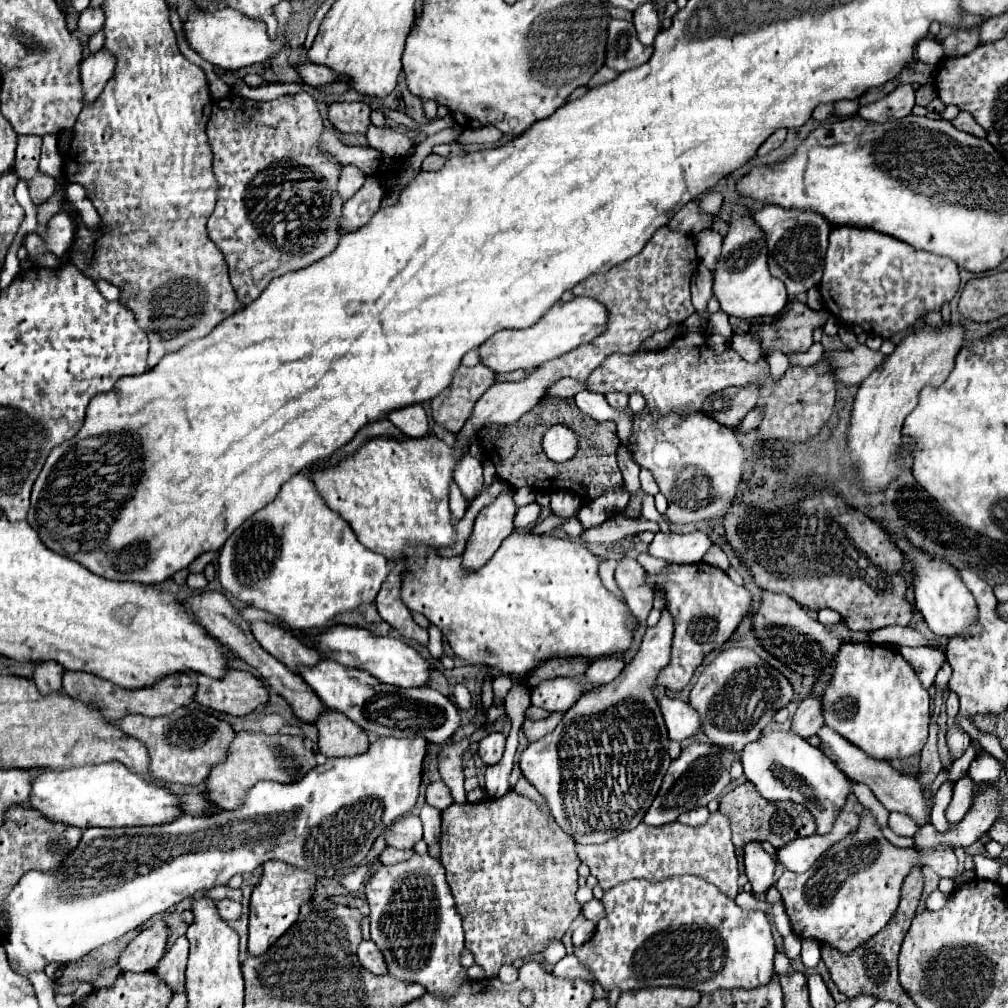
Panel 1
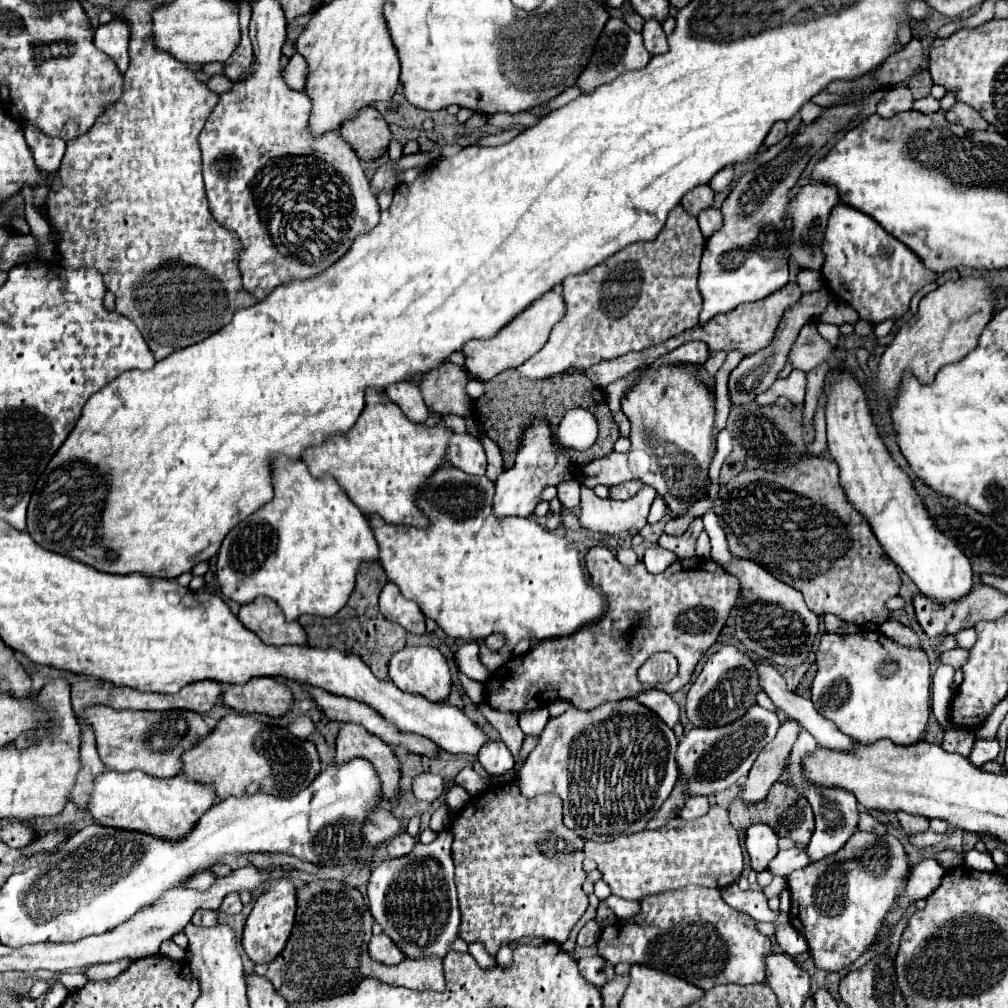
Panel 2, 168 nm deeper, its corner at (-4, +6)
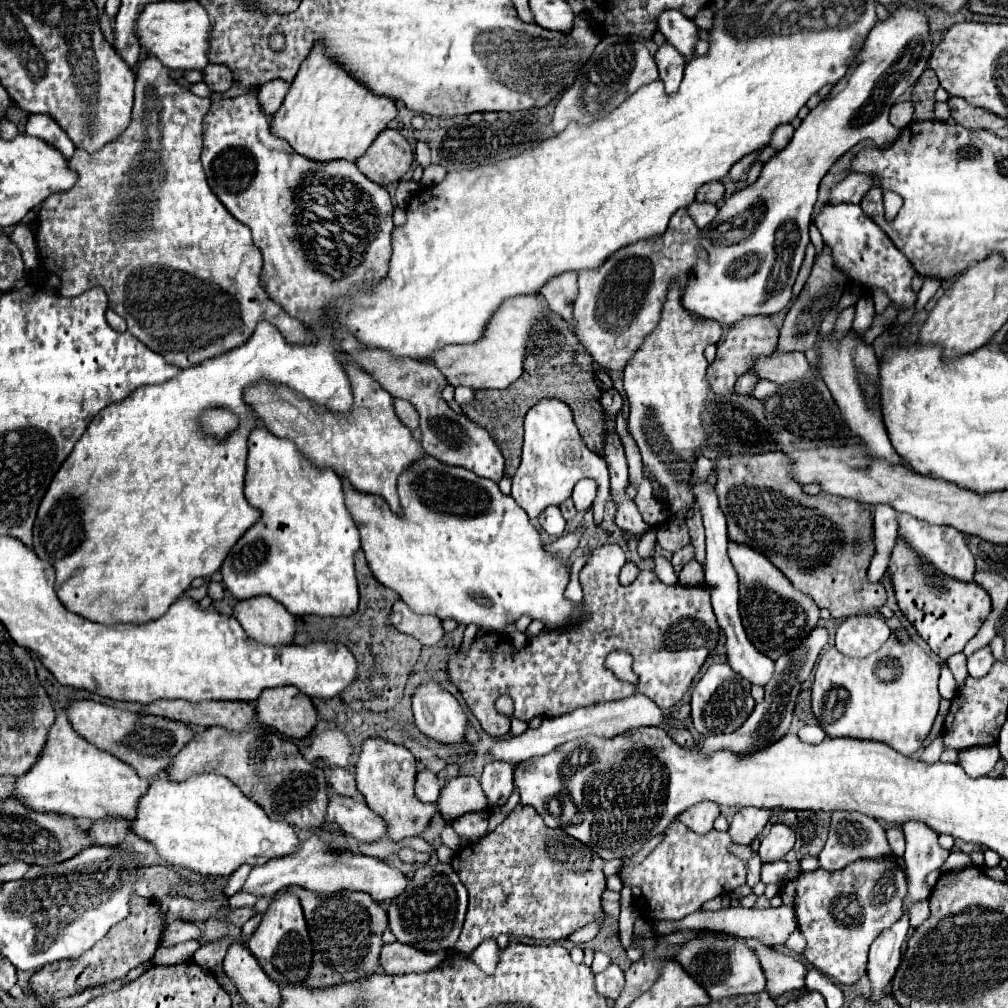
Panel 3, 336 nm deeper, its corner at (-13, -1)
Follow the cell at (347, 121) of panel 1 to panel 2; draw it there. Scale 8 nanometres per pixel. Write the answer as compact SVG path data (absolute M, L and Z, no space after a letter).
M364 107L354 119L344 121L340 135L350 143L360 159L378 159L390 141L390 129L384 117L374 107Z

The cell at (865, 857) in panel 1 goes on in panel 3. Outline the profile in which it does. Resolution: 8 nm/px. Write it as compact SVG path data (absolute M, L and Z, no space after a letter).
M889 858L857 860L837 872L827 872L821 868L815 872L803 872L795 880L795 906L793 908L797 916L797 926L807 942L803 950L805 960L835 982L841 982L847 986L859 982L859 978L865 974L869 946L885 928L889 928L901 918L905 892L907 892L905 872L897 864L893 864L893 860Z

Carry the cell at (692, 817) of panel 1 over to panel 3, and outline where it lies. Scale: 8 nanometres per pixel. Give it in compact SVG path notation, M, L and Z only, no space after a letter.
M703 802L703 804L695 804L693 808L681 812L677 820L697 834L705 834L713 830L713 822L717 820L717 816L719 816L719 806L713 802Z

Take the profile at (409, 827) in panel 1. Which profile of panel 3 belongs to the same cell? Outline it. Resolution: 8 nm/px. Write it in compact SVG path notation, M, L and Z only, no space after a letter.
M329 792L329 806L325 820L337 824L349 836L363 842L381 840L387 836L387 826L381 816L377 816L365 802L357 802L343 794Z

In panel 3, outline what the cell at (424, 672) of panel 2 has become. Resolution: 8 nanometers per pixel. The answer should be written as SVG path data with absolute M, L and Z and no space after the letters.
M425 682L413 696L413 714L417 728L439 744L465 742L467 714L437 682Z

